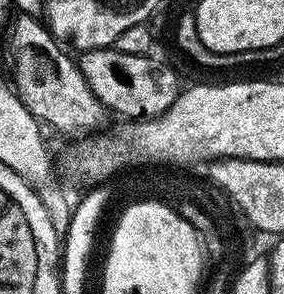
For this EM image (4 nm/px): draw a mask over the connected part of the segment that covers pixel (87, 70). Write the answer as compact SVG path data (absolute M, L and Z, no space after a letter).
M116 47L95 48L80 52L78 63L90 90L103 102L109 113L128 116L129 121L149 120L161 116L182 91L182 83L168 64L155 60L155 55L122 54Z

